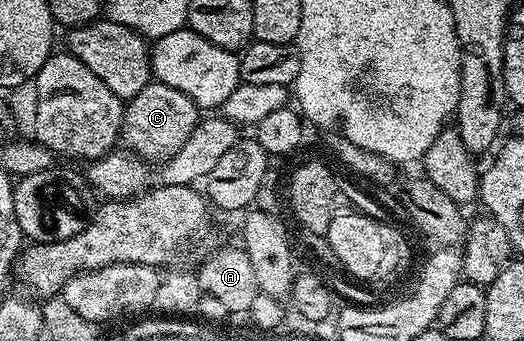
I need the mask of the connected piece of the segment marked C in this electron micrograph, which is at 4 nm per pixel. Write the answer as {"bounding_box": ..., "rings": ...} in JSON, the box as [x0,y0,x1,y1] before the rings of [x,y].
{"bounding_box":[120,80,198,163],"rings":[[[153,80],[138,95],[131,97],[124,106],[124,121],[120,125],[120,137],[129,150],[146,161],[163,163],[180,150],[182,143],[190,139],[198,120],[198,110],[182,91],[166,87]]]}

